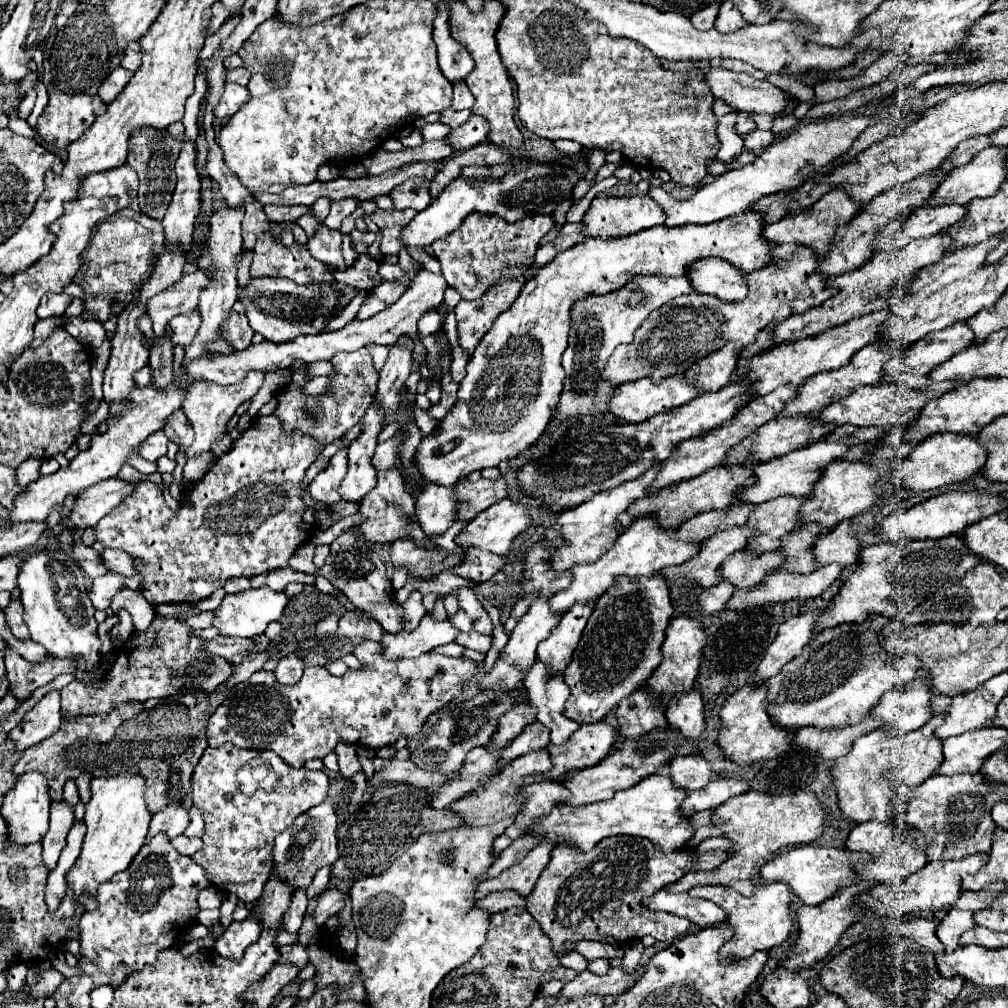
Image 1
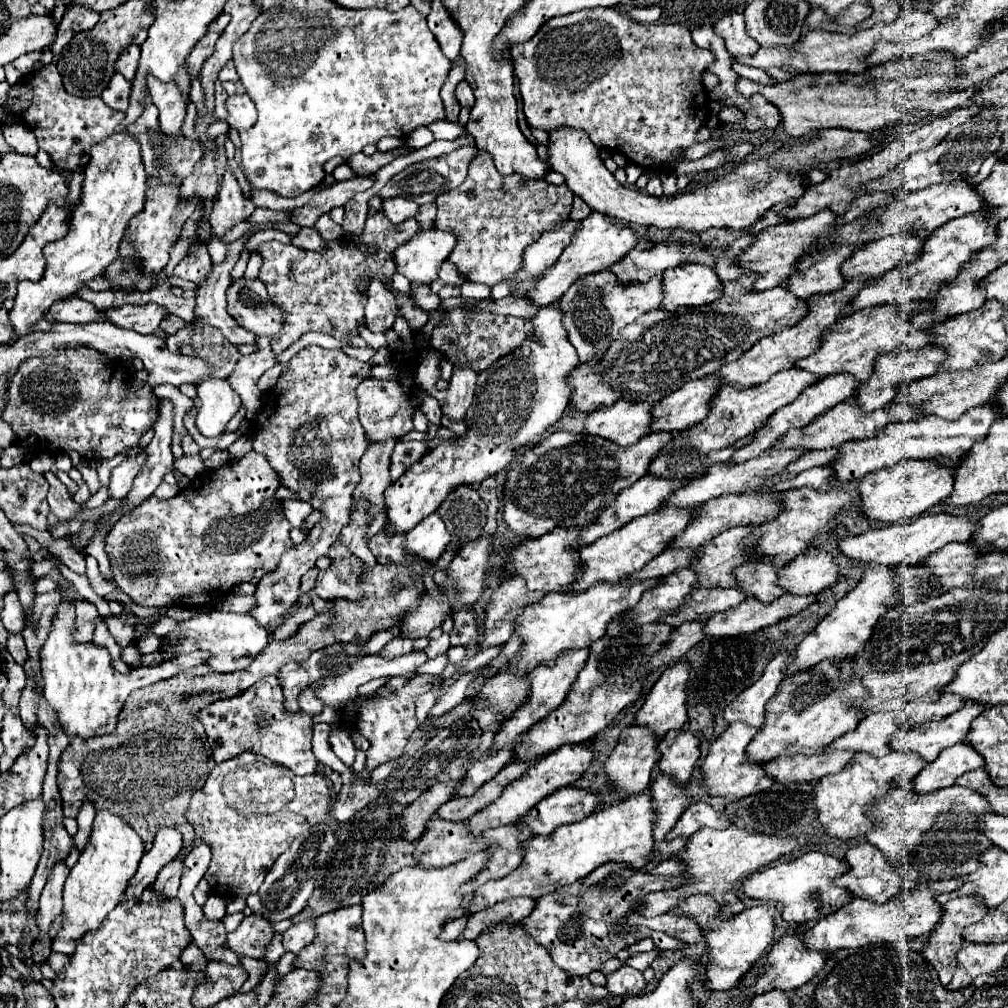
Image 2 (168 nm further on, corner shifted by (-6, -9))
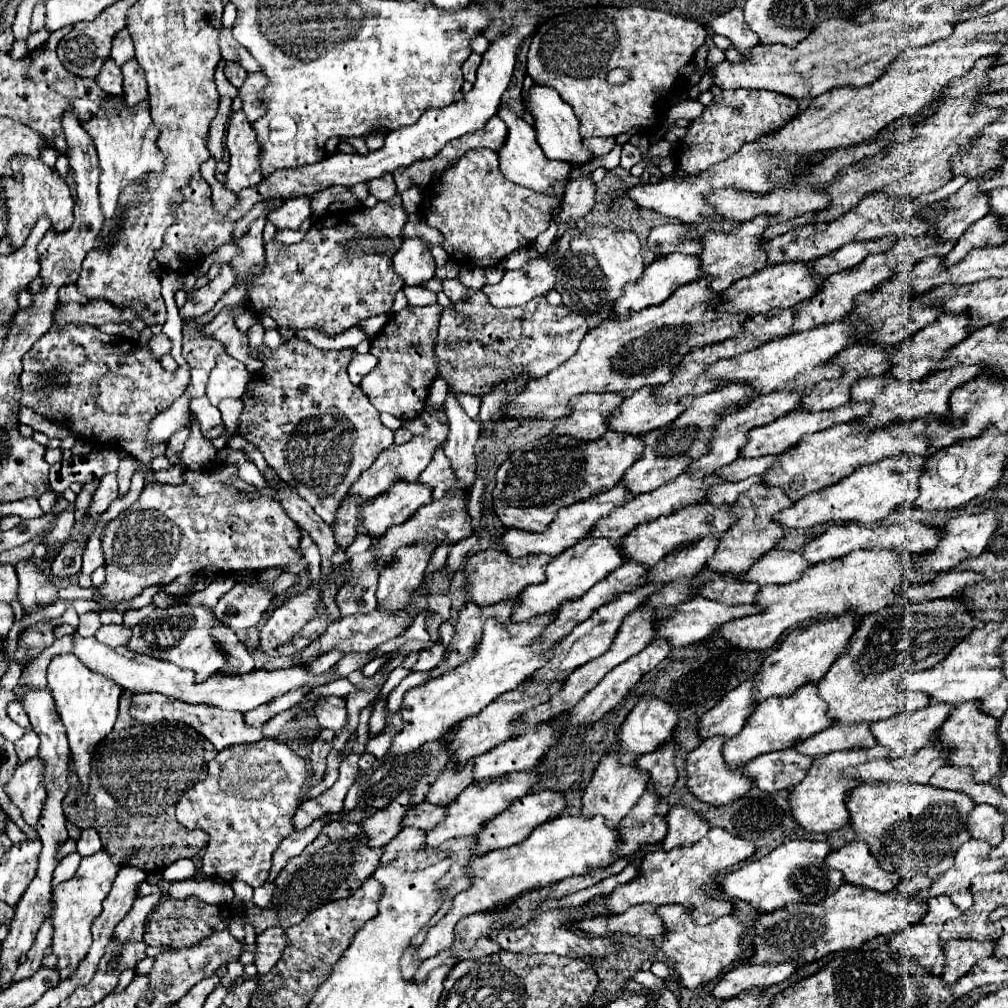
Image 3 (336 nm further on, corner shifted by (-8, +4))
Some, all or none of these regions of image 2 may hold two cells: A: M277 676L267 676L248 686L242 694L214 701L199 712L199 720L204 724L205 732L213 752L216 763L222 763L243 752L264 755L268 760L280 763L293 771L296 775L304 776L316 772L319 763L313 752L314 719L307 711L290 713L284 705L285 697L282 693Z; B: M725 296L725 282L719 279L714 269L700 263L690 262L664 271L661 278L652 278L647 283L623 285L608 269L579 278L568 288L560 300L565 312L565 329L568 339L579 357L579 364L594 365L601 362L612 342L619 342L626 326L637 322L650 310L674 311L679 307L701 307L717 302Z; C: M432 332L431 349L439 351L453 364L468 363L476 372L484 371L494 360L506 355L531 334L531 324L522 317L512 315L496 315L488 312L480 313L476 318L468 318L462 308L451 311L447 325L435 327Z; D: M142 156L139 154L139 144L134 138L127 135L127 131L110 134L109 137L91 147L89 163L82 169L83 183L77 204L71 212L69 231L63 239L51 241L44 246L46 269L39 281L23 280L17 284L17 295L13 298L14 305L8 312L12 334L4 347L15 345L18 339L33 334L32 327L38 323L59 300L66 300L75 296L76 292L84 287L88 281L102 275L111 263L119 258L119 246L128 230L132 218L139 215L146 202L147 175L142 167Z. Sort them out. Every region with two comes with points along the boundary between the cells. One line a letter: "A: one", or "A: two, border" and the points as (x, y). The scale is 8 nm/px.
A: one
B: two, border (661, 278), (660, 281), (664, 291), (664, 300), (660, 305), (661, 307)
C: one
D: one

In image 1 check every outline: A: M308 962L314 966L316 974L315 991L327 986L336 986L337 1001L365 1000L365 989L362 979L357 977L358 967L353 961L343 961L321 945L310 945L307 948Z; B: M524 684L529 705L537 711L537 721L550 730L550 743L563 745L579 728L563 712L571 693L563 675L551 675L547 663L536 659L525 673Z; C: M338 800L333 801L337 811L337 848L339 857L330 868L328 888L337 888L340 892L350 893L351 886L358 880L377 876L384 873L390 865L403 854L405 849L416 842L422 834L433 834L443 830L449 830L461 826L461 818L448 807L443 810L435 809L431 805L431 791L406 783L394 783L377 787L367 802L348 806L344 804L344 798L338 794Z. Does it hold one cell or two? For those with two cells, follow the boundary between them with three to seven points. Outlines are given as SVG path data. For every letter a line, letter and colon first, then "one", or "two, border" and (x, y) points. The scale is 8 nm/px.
A: one
B: one
C: one

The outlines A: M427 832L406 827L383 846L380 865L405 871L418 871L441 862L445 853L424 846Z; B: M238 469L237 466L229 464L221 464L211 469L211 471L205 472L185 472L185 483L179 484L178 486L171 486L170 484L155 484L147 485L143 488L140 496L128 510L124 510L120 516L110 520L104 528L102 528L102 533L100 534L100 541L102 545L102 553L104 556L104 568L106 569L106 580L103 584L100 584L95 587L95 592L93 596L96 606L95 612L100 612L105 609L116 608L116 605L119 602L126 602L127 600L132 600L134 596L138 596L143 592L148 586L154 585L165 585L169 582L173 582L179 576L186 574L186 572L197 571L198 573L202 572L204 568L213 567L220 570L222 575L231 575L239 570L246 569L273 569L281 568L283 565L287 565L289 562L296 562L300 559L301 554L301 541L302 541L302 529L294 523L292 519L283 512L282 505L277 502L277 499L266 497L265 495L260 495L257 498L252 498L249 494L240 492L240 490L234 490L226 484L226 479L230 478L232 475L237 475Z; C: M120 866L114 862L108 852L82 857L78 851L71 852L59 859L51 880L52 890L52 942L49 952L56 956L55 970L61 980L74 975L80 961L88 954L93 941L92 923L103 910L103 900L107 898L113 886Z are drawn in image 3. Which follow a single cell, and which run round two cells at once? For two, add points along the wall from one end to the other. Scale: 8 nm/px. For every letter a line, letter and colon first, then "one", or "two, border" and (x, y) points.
A: one
B: one
C: two, border (82, 857), (75, 873), (53, 887)

